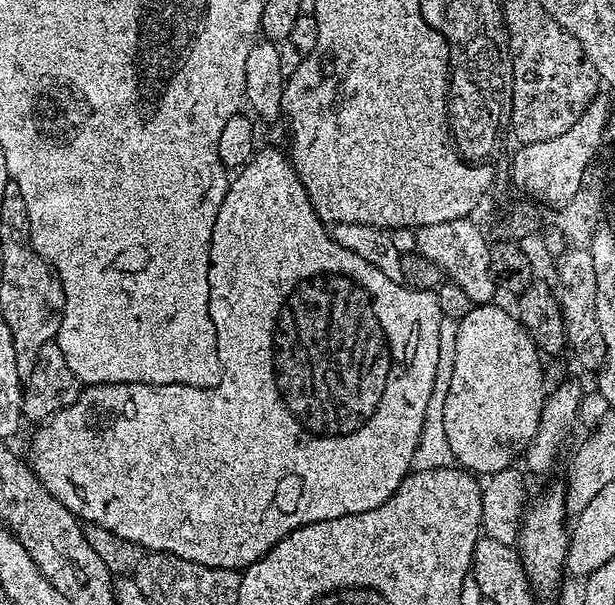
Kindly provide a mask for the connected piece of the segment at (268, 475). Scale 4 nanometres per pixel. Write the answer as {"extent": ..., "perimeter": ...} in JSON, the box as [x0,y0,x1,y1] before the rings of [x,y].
{"extent":[30,147,442,571],"perimeter":[[[262,147],[253,154],[252,159],[246,166],[239,168],[231,176],[228,192],[218,209],[218,217],[214,221],[214,229],[210,237],[210,249],[208,250],[208,312],[214,321],[214,329],[216,330],[216,355],[222,360],[219,383],[215,387],[207,389],[203,387],[183,387],[173,383],[165,387],[142,385],[141,383],[97,383],[85,386],[81,390],[78,401],[74,401],[74,405],[54,413],[49,419],[43,420],[37,426],[40,428],[36,431],[36,440],[32,443],[32,459],[30,458],[32,472],[38,477],[38,481],[42,481],[42,485],[46,485],[46,489],[51,495],[58,497],[58,501],[62,501],[62,505],[66,505],[66,509],[70,509],[70,513],[85,524],[97,523],[102,529],[106,529],[118,537],[126,537],[126,541],[134,541],[138,546],[152,553],[177,555],[186,561],[194,561],[198,565],[230,569],[231,571],[240,571],[245,567],[249,567],[250,564],[261,559],[270,548],[278,545],[278,541],[282,541],[290,533],[294,533],[306,525],[318,521],[334,521],[338,517],[357,515],[358,513],[366,513],[370,509],[378,509],[378,505],[385,503],[400,488],[404,478],[413,470],[412,458],[414,457],[414,451],[419,446],[423,422],[426,421],[426,407],[429,404],[430,393],[434,386],[435,367],[440,365],[442,358],[442,348],[440,349],[442,316],[438,309],[435,291],[411,291],[403,283],[386,277],[386,273],[382,273],[374,264],[366,261],[358,252],[353,251],[351,247],[341,242],[339,238],[333,237],[329,228],[314,213],[314,209],[310,205],[310,197],[306,193],[302,181],[297,177],[296,170],[292,168],[289,156],[285,152],[283,155],[282,152],[275,151],[272,147]]]}

